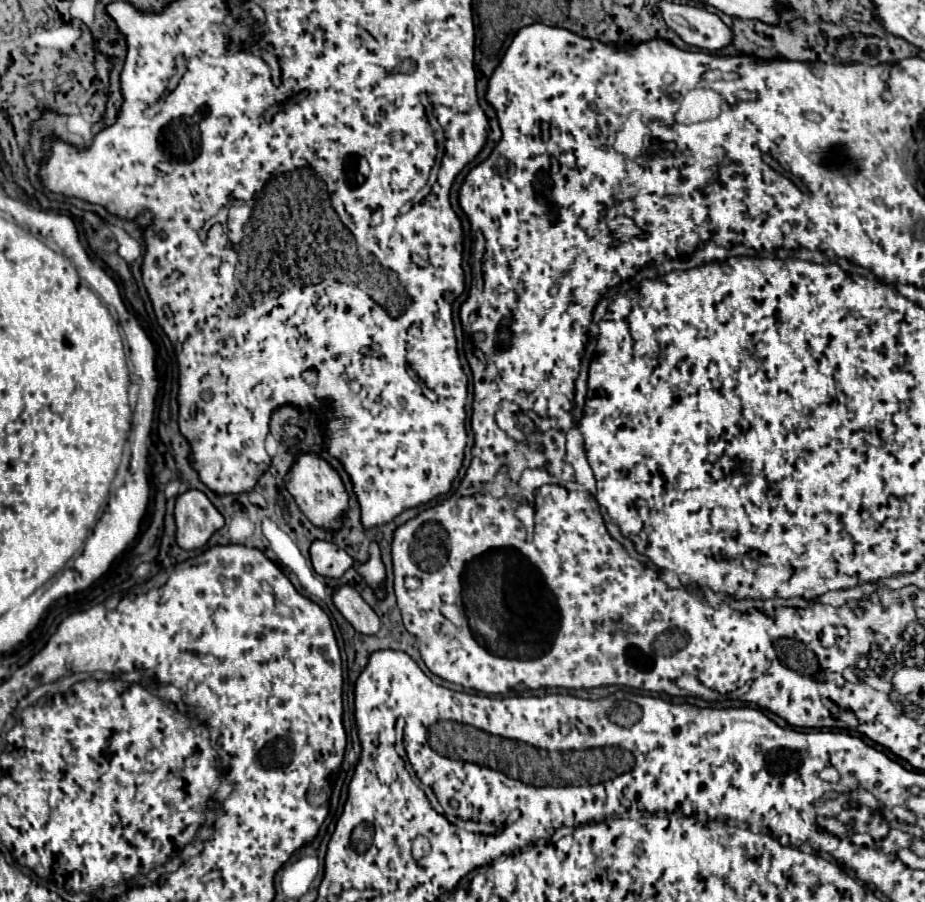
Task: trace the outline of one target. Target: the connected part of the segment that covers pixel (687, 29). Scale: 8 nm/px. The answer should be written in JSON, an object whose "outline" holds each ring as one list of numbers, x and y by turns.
{"outline":[[661,2,659,10,667,26,689,46,699,46,707,52,717,52,733,40,731,28,717,14,707,12,701,6]]}

